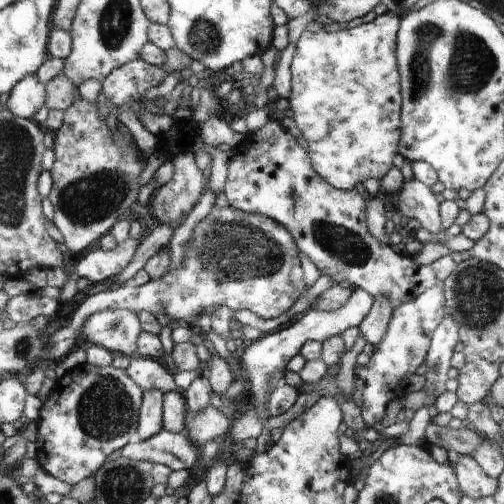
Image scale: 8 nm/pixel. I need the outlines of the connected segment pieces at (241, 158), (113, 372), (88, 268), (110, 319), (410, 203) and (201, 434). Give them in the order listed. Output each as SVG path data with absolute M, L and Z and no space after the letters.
M270 118L264 126L246 136L233 150L223 193L232 208L268 216L287 227L295 237L299 251L312 260L312 264L321 274L330 276L336 285L348 282L352 288L365 290L373 298L388 298L393 309L402 306L404 302L416 300L431 286L436 286L438 278L431 265L417 265L411 255L394 252L390 245L380 242L380 239L371 234L370 228L366 228L364 200L356 190L336 190L335 186L314 169L310 161L310 155L298 144L298 140L288 134L277 120Z
M84 363L66 371L56 380L37 420L35 458L42 470L72 486L95 478L104 458L130 443L143 397L143 389L119 367Z
M128 237L124 242L118 243L114 250L105 251L96 248L81 259L72 261L74 272L76 276L86 278L96 284L106 282L126 268L138 245L139 240Z
M124 309L102 310L84 322L82 341L103 346L112 353L138 357L137 338L142 332L135 312Z
M408 180L398 192L398 210L401 216L414 218L432 234L444 231L438 211L439 203L429 186L419 180Z
M210 405L198 414L188 409L184 426L186 426L184 432L188 434L188 438L201 448L208 440L214 440L217 436L227 436L230 433L232 420Z

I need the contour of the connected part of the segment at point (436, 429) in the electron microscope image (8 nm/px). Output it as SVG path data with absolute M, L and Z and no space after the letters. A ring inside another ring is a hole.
M430 423L425 430L425 438L428 444L440 446L448 452L454 450L460 455L471 456L478 446L482 446L484 438L472 428L453 429L450 425L445 427Z

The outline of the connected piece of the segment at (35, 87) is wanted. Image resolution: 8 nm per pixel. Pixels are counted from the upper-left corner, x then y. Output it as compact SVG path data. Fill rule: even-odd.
M36 74L23 78L9 94L7 109L20 118L32 119L34 112L40 110L47 100L44 85Z

